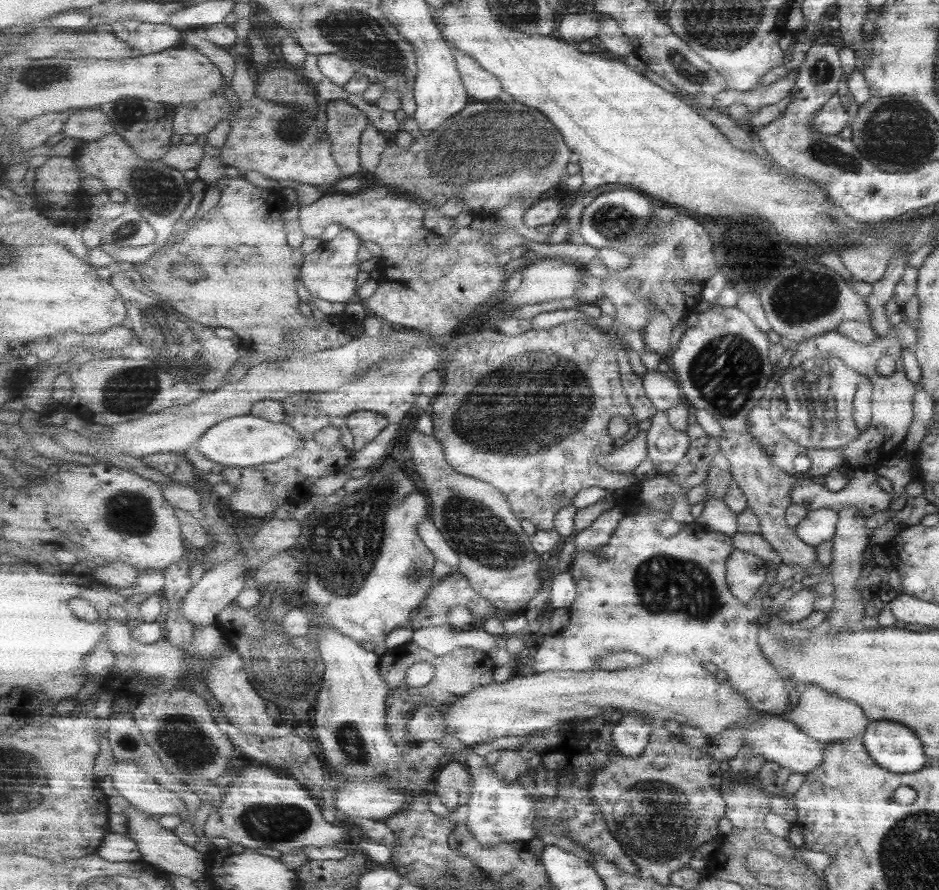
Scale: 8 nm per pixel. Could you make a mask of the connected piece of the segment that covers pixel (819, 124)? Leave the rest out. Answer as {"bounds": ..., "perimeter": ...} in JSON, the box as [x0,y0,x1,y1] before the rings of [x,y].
{"bounds":[812,95,851,135],"perimeter":[[[836,95],[825,103],[812,125],[824,135],[837,135],[843,128],[851,126],[849,122],[851,114],[847,111],[846,100]]]}

